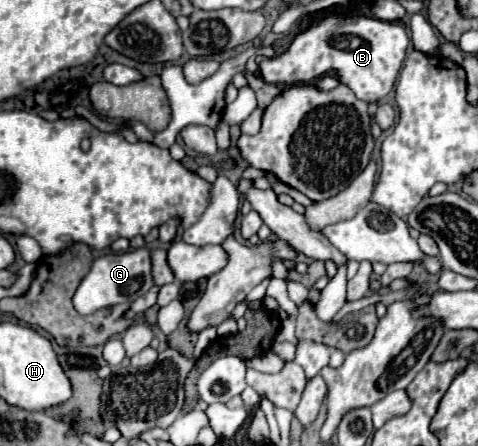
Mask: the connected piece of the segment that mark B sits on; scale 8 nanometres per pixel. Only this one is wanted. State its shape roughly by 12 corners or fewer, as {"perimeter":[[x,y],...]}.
{"perimeter":[[328,16],[282,56],[268,84],[336,70],[360,100],[394,88],[410,38],[398,22]]}

